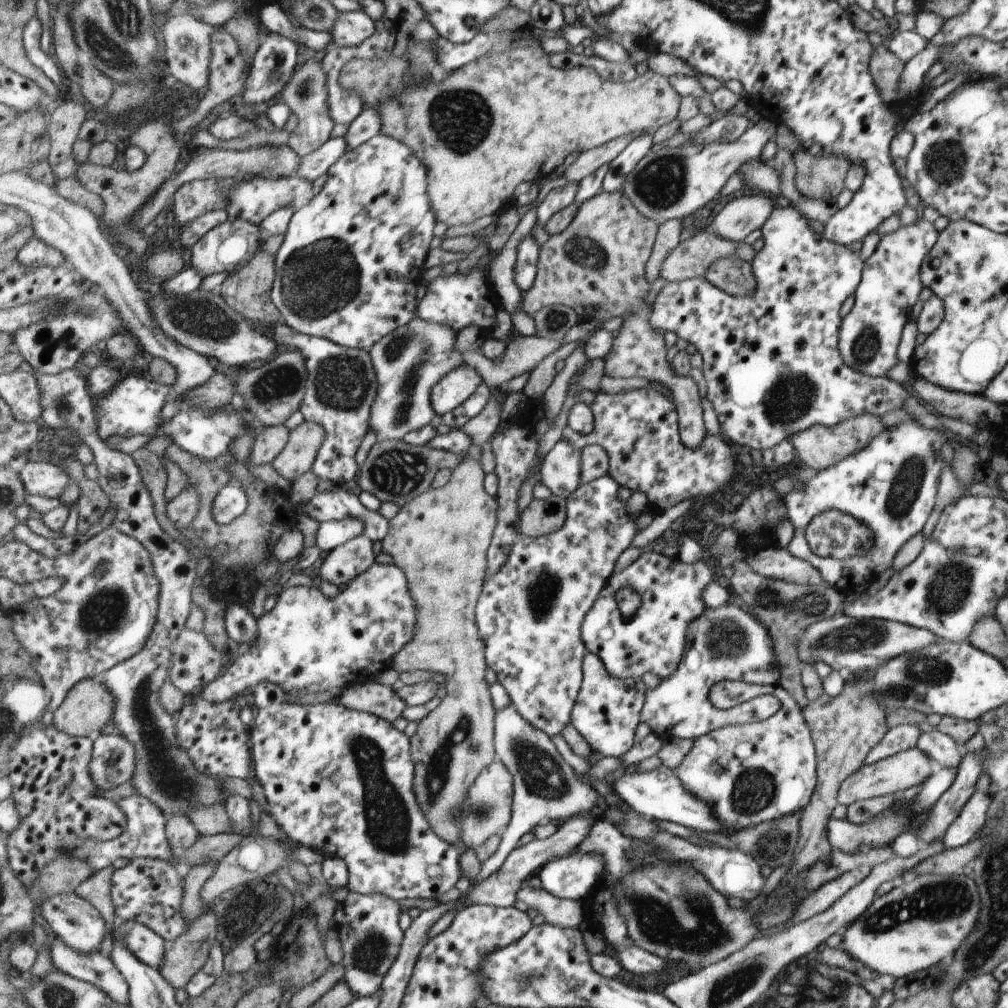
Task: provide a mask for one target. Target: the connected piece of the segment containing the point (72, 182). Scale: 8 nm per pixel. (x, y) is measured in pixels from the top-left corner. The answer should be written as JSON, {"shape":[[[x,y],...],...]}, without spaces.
{"shape":[[[76,177],[58,179],[57,184],[54,184],[54,186],[57,193],[66,200],[75,202],[75,204],[87,208],[89,212],[93,212],[97,218],[102,218],[105,211],[103,198],[85,189]]]}

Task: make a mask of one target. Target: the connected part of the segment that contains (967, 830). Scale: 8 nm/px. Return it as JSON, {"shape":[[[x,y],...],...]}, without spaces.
{"shape":[[[974,792],[961,807],[957,818],[947,827],[941,838],[944,848],[958,847],[973,839],[973,834],[988,821],[985,817],[991,798],[981,792]]]}

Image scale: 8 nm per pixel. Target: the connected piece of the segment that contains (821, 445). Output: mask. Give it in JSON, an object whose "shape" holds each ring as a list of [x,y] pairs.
{"shape":[[[864,414],[844,420],[841,424],[836,424],[834,427],[810,426],[807,430],[790,436],[789,440],[794,448],[795,463],[802,463],[815,471],[820,471],[865,448],[871,439],[880,435],[886,428],[887,426],[883,424],[878,416]]]}

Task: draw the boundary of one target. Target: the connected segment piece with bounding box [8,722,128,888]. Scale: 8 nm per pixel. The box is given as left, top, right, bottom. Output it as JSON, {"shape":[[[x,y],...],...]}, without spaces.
{"shape":[[[39,722],[33,730],[25,730],[25,734],[11,748],[11,772],[9,778],[15,784],[12,797],[20,814],[20,825],[8,835],[9,859],[11,868],[18,879],[31,886],[39,876],[39,860],[54,861],[60,855],[71,853],[89,840],[105,842],[121,836],[128,827],[128,818],[121,805],[107,798],[97,796],[98,784],[90,771],[94,758],[94,736],[76,737],[54,724],[45,726]]]}

